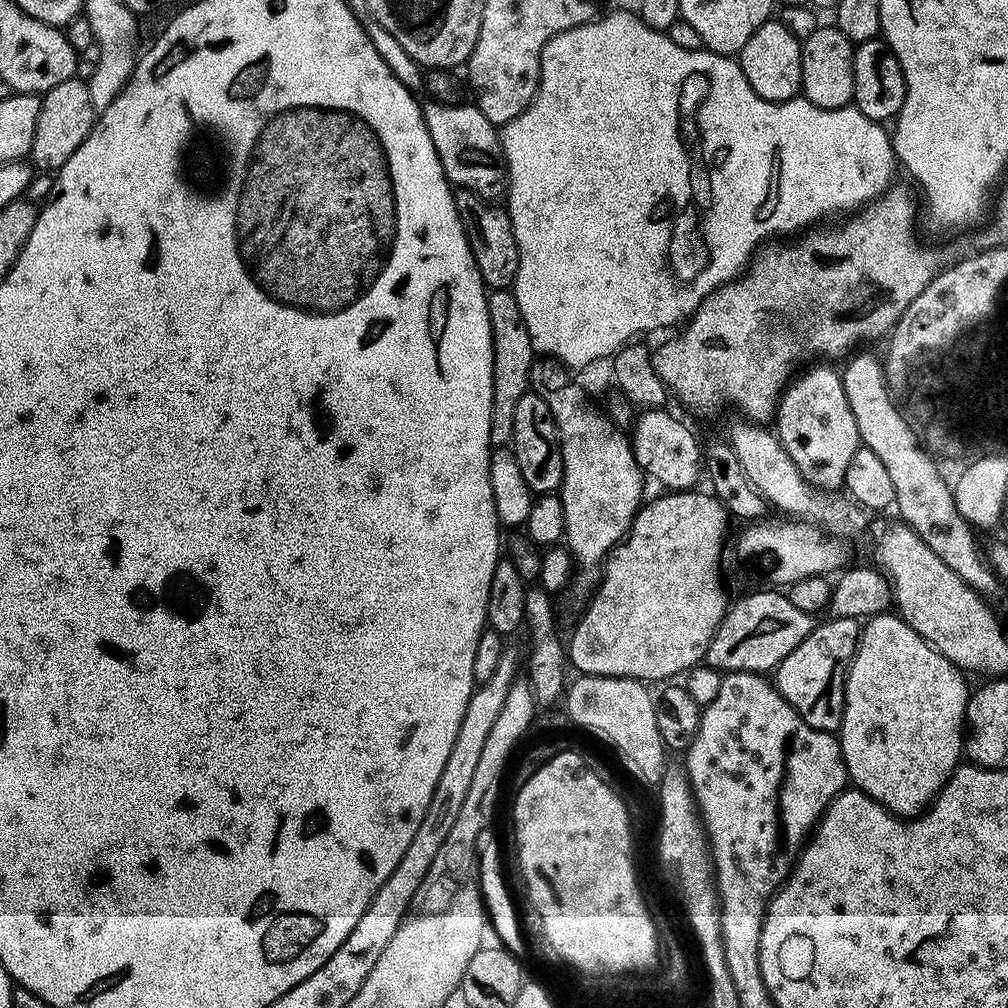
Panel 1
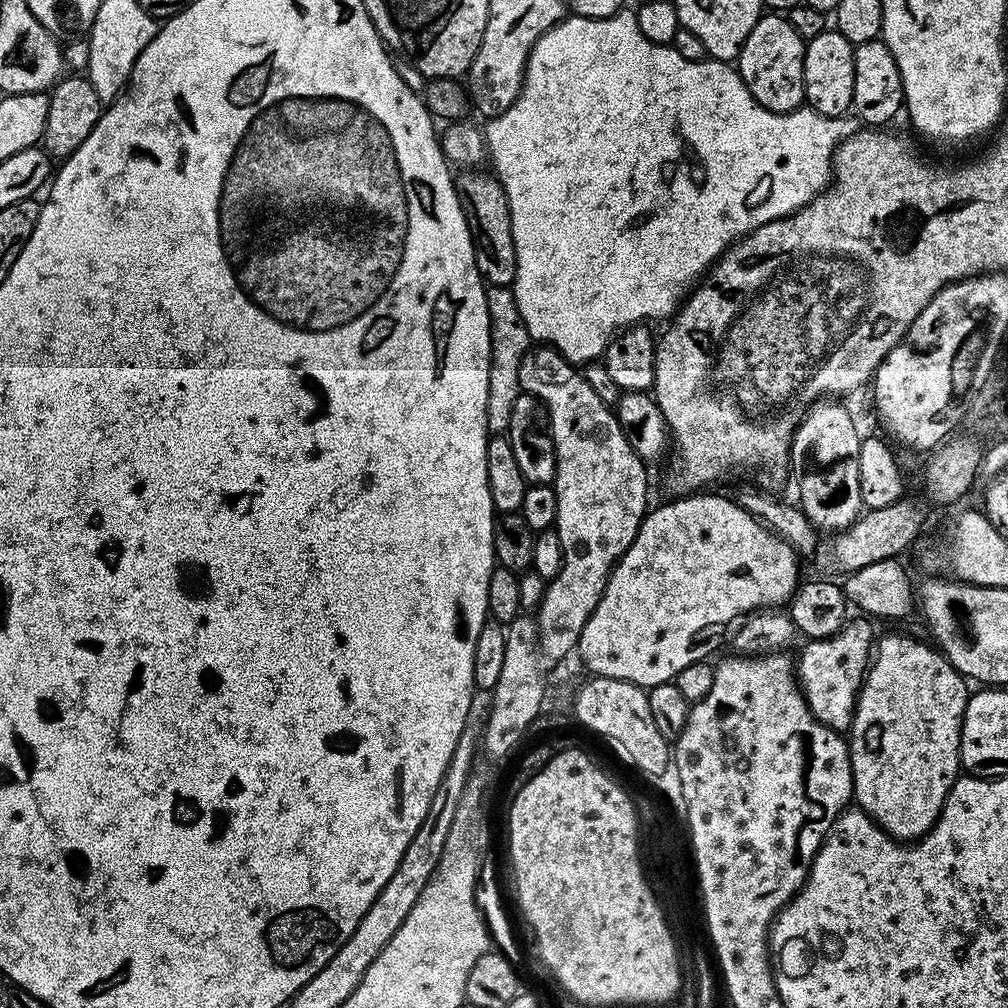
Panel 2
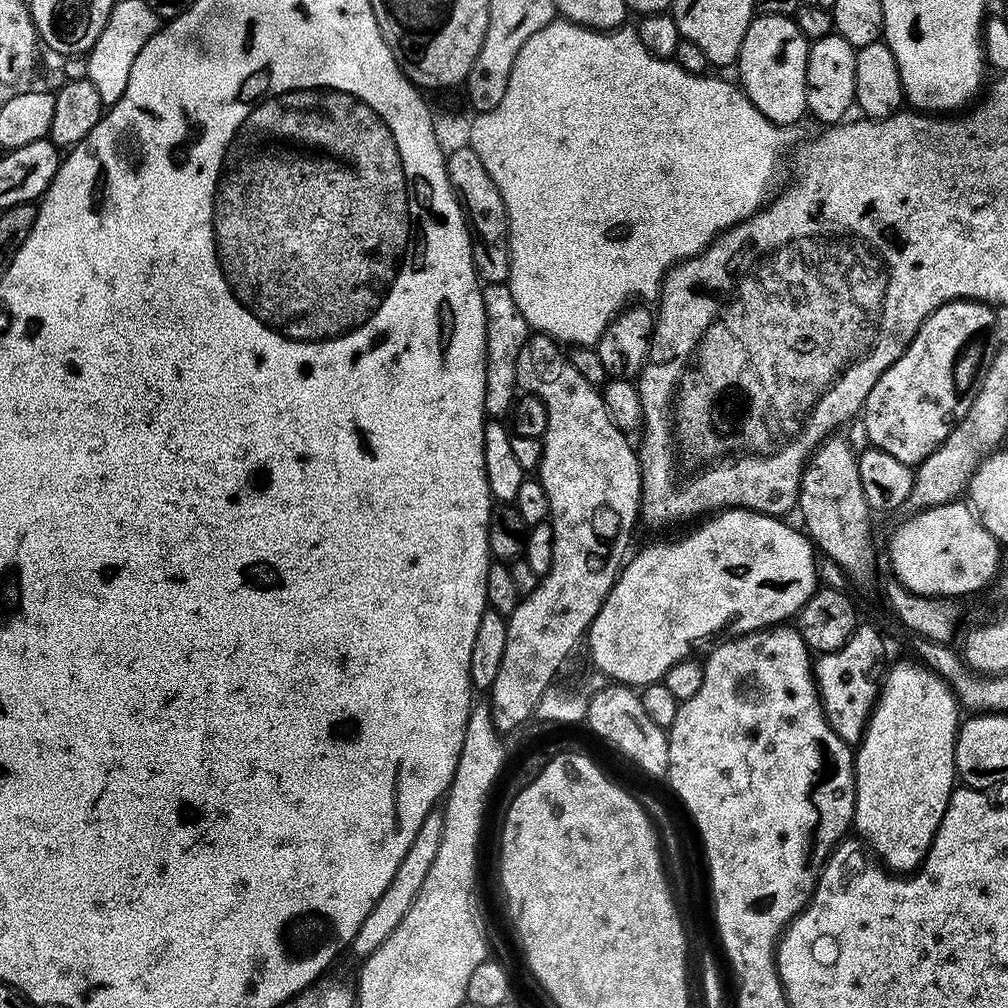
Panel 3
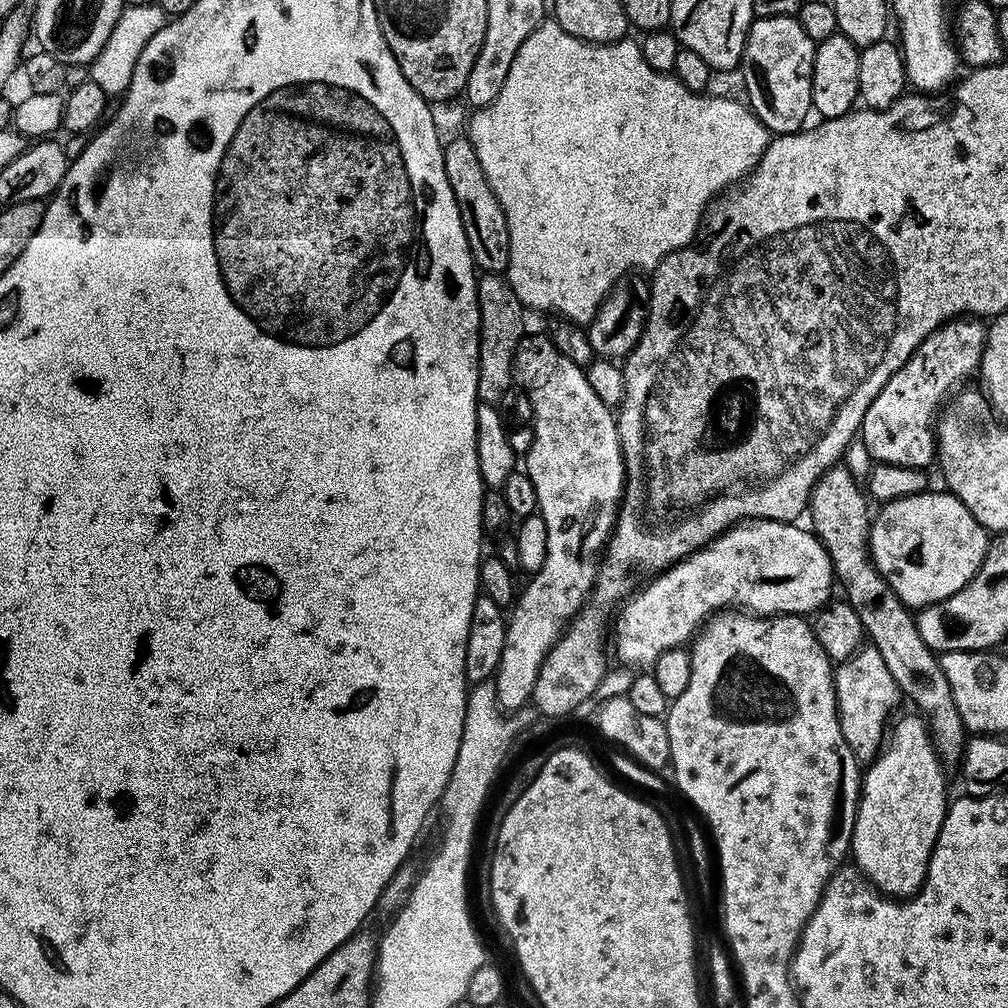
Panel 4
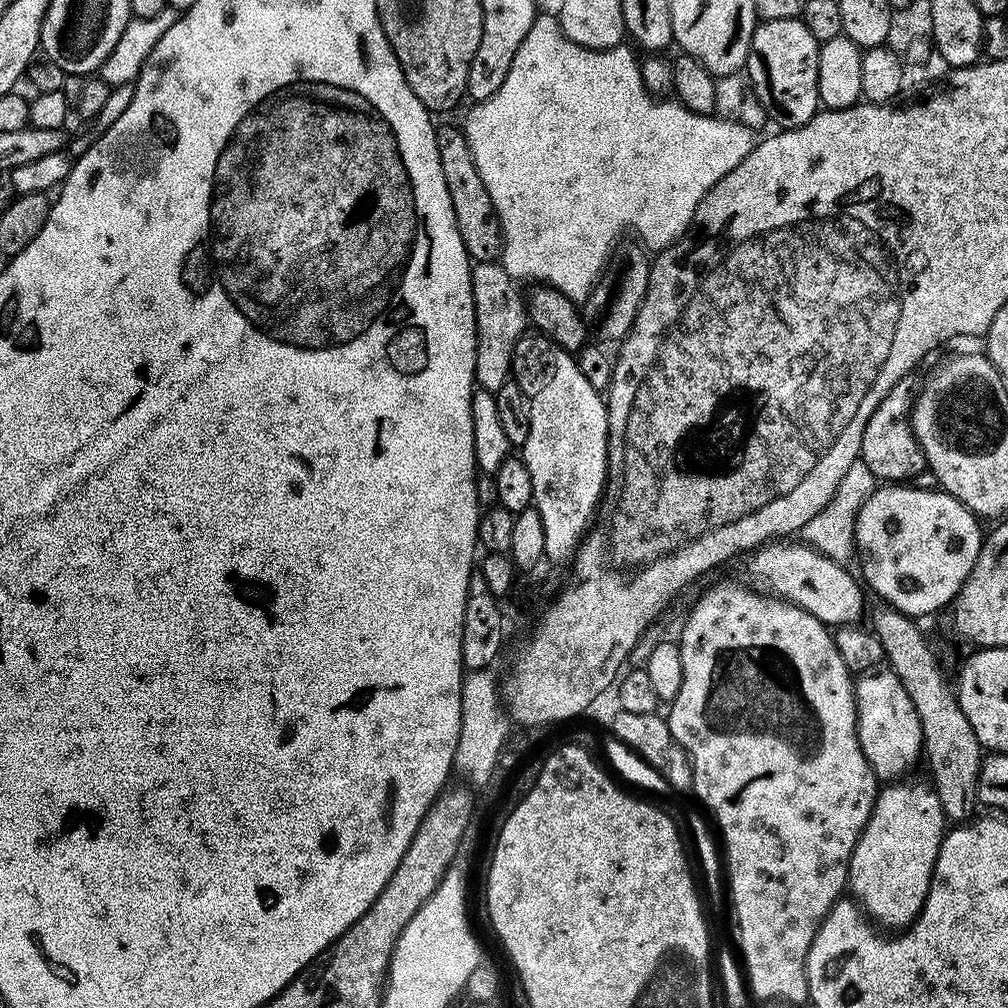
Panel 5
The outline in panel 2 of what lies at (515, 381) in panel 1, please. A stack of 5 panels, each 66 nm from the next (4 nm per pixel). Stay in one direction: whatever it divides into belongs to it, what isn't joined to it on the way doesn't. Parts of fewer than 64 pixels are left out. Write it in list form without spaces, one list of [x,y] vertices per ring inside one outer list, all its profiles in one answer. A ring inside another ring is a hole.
[[[489,287],[487,294],[490,314],[490,386],[486,398],[486,422],[489,433],[504,434],[510,426],[516,405],[522,400],[518,369],[522,367],[522,358],[530,347],[530,337],[511,287]]]

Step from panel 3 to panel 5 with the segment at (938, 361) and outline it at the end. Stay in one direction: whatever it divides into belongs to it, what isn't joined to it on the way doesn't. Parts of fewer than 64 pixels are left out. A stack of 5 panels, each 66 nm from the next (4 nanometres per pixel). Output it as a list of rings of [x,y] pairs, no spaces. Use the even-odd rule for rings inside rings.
[[[905,378],[892,387],[890,394],[870,414],[866,430],[862,430],[860,459],[864,460],[880,482],[912,482],[927,469],[924,451],[912,433],[910,413],[914,407],[914,388],[911,379]]]

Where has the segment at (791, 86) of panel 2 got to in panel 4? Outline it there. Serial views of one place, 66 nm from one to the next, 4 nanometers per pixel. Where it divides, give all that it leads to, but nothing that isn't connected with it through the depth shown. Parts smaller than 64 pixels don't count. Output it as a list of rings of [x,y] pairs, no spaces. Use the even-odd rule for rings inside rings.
[[[779,16],[778,18],[756,18],[750,27],[748,27],[748,37],[744,43],[744,58],[742,61],[742,69],[744,68],[744,88],[748,91],[746,103],[761,122],[768,128],[769,133],[785,136],[791,132],[801,131],[809,123],[808,116],[812,112],[812,75],[814,74],[814,54],[816,53],[816,45],[809,36],[806,35],[806,30],[802,30],[799,19],[796,16]]]

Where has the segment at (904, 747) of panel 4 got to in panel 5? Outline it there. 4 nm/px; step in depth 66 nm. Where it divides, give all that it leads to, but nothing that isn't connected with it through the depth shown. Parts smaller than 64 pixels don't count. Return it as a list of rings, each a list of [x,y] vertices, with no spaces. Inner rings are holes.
[[[892,782],[877,791],[876,804],[872,808],[866,826],[860,832],[858,842],[852,851],[852,857],[848,859],[847,887],[850,892],[852,888],[851,895],[877,925],[885,924],[885,926],[880,926],[888,930],[907,928],[922,910],[926,902],[926,894],[930,890],[938,850],[946,835],[944,807],[938,802],[936,789],[928,782],[924,784],[904,783],[908,782]]]

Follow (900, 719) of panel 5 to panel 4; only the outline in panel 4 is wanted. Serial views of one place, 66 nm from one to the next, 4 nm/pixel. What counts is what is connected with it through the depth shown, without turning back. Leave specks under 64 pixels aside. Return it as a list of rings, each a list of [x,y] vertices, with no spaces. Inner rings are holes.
[[[861,646],[848,660],[835,665],[832,681],[836,687],[836,709],[846,746],[850,746],[857,758],[879,756],[886,743],[886,725],[893,719],[896,703],[902,700],[900,687],[894,682],[894,674],[890,674],[882,654],[874,647]]]

